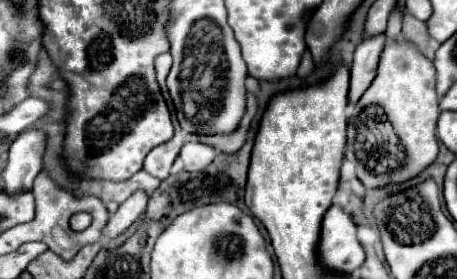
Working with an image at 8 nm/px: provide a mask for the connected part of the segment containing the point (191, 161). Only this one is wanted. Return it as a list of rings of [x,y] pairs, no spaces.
[[[188,142],[182,146],[182,152],[180,152],[180,160],[184,162],[186,172],[204,170],[214,160],[214,156],[216,156],[216,150],[200,142]]]

